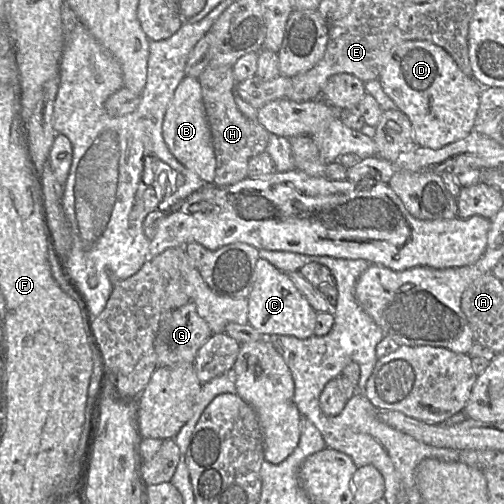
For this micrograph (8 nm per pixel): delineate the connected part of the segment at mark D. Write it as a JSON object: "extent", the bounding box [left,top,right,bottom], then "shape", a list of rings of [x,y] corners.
{"extent":[378,40,483,149],"shape":[[[425,40],[405,41],[389,54],[378,80],[409,118],[416,146],[440,149],[474,131],[483,87],[465,75],[444,48]]]}

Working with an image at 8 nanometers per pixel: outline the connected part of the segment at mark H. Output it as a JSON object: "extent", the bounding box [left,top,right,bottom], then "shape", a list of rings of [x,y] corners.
{"extent":[198,65,270,185],"shape":[[[207,65],[198,80],[216,158],[213,184],[231,185],[248,177],[248,162],[252,157],[266,151],[270,133],[258,121],[248,119],[238,109],[233,96],[233,88],[237,82],[232,67]]]}

